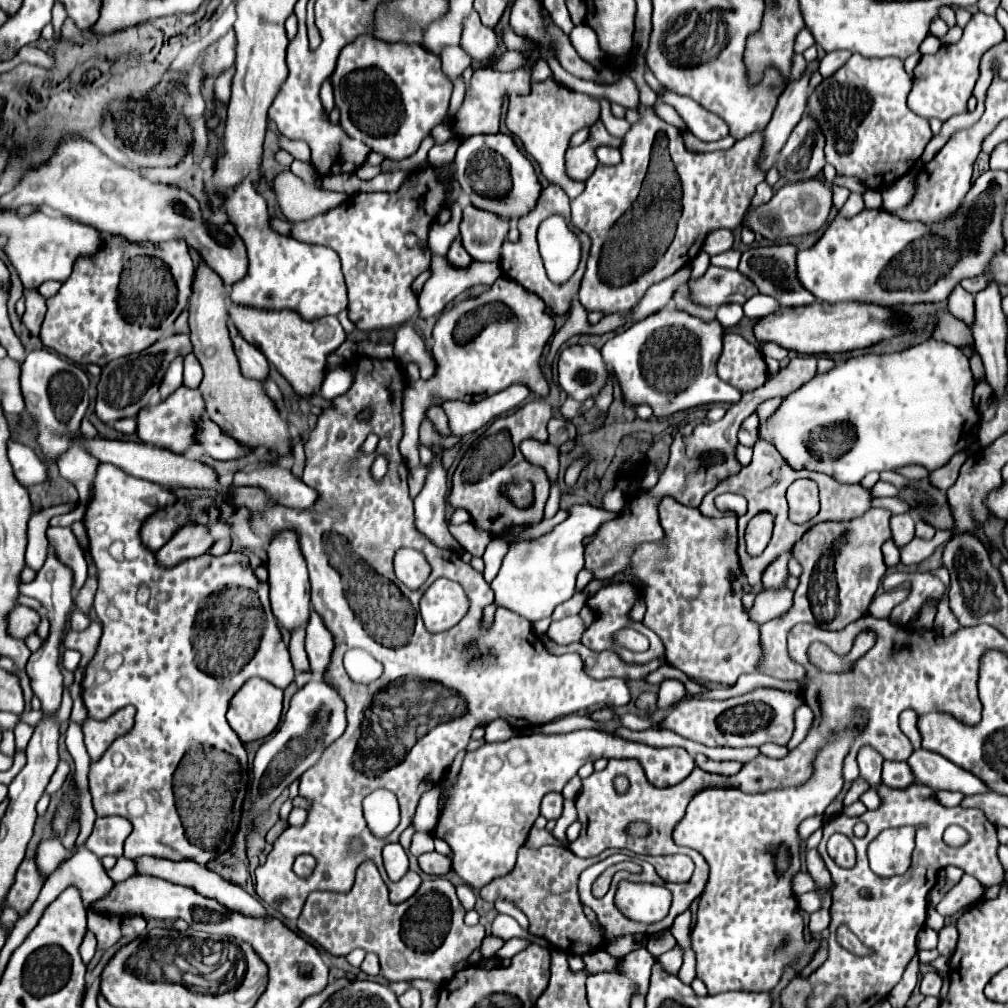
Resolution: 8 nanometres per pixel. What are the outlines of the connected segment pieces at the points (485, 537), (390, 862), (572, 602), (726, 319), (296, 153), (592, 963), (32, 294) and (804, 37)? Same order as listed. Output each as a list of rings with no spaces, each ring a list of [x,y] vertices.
[[[461,523],[461,525],[449,525],[451,535],[459,541],[459,545],[469,551],[473,557],[481,557],[487,543],[491,541],[489,533],[485,531],[477,531],[473,527],[473,523]]]
[[[389,843],[383,849],[383,863],[385,863],[385,871],[391,881],[399,881],[409,869],[407,853],[399,843]]]
[[[575,593],[571,599],[567,599],[565,603],[557,605],[557,609],[555,609],[555,613],[551,615],[551,619],[553,619],[553,621],[559,621],[559,619],[563,619],[563,617],[577,615],[577,613],[581,611],[581,607],[585,605],[585,601],[587,601],[585,593]]]
[[[721,305],[717,309],[717,319],[723,327],[731,327],[731,325],[737,325],[743,317],[743,309],[741,305]]]
[[[279,135],[279,147],[285,149],[287,153],[291,153],[295,159],[301,159],[301,161],[311,163],[311,157],[309,157],[309,145],[307,145],[305,141],[293,141],[293,139],[287,139],[287,137]]]
[[[595,949],[595,953],[587,953],[583,961],[585,961],[587,973],[603,973],[607,969],[621,969],[621,959],[613,957],[605,949],[599,949],[599,951]]]
[[[23,289],[23,297],[25,297],[25,315],[23,315],[23,325],[31,331],[31,335],[39,335],[39,327],[43,323],[45,317],[45,297],[37,291],[37,289]]]
[[[801,29],[801,33],[799,33],[797,39],[795,39],[795,53],[803,53],[803,51],[809,49],[811,45],[815,45],[813,35],[811,35],[807,29]]]

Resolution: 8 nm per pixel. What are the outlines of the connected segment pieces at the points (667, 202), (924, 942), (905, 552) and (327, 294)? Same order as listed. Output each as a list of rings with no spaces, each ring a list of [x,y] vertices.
[[[639,103],[637,111],[641,119],[631,125],[631,129],[623,137],[623,145],[619,147],[621,161],[617,165],[597,165],[593,175],[585,181],[585,191],[571,201],[571,223],[591,239],[587,271],[577,297],[587,311],[599,311],[603,315],[629,313],[643,299],[651,285],[671,277],[675,271],[695,259],[695,255],[703,247],[707,233],[721,227],[739,227],[751,203],[751,197],[755,195],[757,183],[765,179],[765,173],[757,169],[757,159],[763,147],[761,133],[739,139],[727,151],[691,153],[683,145],[681,131],[665,123],[653,107]]]
[[[925,925],[925,927],[919,931],[917,947],[919,947],[919,949],[935,949],[935,947],[937,947],[937,931],[933,931],[931,927]]]
[[[937,531],[937,535],[931,541],[915,543],[915,539],[913,539],[909,545],[905,545],[901,549],[901,561],[905,565],[919,565],[923,559],[927,559],[935,551],[935,547],[939,547],[941,543],[945,543],[949,537],[951,537],[949,531],[943,531],[943,533]]]
[[[245,179],[223,203],[231,223],[247,245],[249,273],[237,281],[231,291],[231,301],[255,309],[291,309],[307,321],[325,315],[339,315],[347,307],[347,287],[341,273],[341,259],[331,247],[301,243],[293,237],[279,235],[269,229],[269,213],[261,195]]]

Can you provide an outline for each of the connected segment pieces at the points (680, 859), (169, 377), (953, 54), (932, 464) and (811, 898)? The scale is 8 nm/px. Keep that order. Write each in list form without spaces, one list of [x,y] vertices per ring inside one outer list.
[[[661,855],[649,857],[649,863],[655,867],[657,875],[663,881],[685,883],[693,873],[693,861],[687,855]]]
[[[177,357],[168,367],[160,384],[162,400],[166,399],[183,382],[183,357]]]
[[[975,13],[971,21],[967,23],[963,37],[957,43],[941,45],[937,53],[921,57],[913,75],[913,89],[909,93],[909,109],[921,117],[927,117],[927,119],[937,117],[941,121],[947,121],[947,117],[951,115],[965,113],[967,101],[979,77],[981,55],[995,43],[1001,43],[1003,39],[1005,39],[1005,31],[995,19],[995,15]]]
[[[927,339],[921,345],[909,347],[905,351],[899,353],[889,353],[889,355],[861,355],[861,357],[851,357],[845,363],[837,363],[833,369],[829,369],[823,375],[817,375],[815,379],[807,381],[801,385],[801,389],[793,391],[791,395],[787,395],[781,405],[777,407],[777,411],[767,417],[765,421],[759,423],[757,427],[757,439],[763,439],[767,443],[771,443],[781,457],[785,457],[785,461],[793,467],[793,469],[807,469],[807,471],[819,471],[825,475],[831,475],[833,479],[837,479],[839,483],[859,483],[867,473],[871,471],[891,471],[897,467],[905,467],[905,465],[923,465],[927,471],[935,471],[937,467],[945,465],[957,451],[963,451],[971,441],[977,439],[977,429],[979,429],[979,413],[973,407],[973,389],[975,389],[975,381],[969,369],[969,359],[963,357],[963,351],[943,343],[943,341],[935,341],[935,339]]]
[[[805,893],[805,895],[799,895],[799,897],[797,897],[797,901],[799,901],[801,911],[813,913],[813,911],[821,909],[821,897],[819,897],[817,893]]]

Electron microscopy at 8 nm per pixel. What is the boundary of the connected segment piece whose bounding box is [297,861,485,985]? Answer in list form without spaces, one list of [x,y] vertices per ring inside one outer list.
[[[365,861],[357,869],[355,885],[349,893],[309,893],[297,919],[297,927],[334,956],[345,957],[354,949],[377,953],[381,975],[387,981],[399,983],[425,979],[445,985],[455,975],[455,965],[467,959],[485,939],[483,925],[469,927],[463,917],[465,909],[455,895],[453,883],[445,877],[423,881],[413,897],[393,905],[379,871],[371,861]]]

